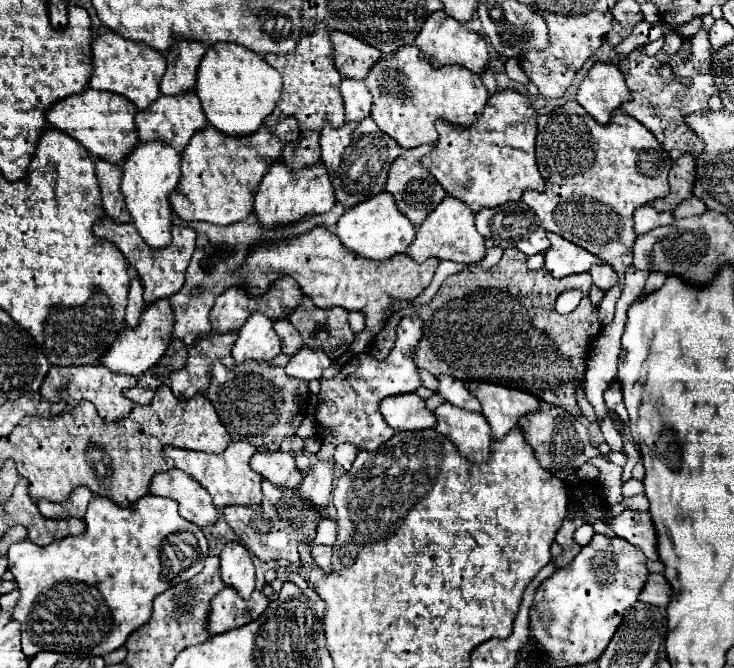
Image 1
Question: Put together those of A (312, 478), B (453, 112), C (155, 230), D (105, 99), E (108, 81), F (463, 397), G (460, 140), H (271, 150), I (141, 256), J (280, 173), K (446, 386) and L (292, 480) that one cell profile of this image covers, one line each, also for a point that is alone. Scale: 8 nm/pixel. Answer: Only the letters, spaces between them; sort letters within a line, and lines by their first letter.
A
B
C
D
E
F K
G
H
I
J
L

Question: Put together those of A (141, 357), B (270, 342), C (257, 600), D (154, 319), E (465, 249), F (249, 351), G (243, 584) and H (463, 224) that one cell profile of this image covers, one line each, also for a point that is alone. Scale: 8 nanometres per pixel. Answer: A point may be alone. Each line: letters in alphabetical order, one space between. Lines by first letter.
A D
B F
C
E H
G

